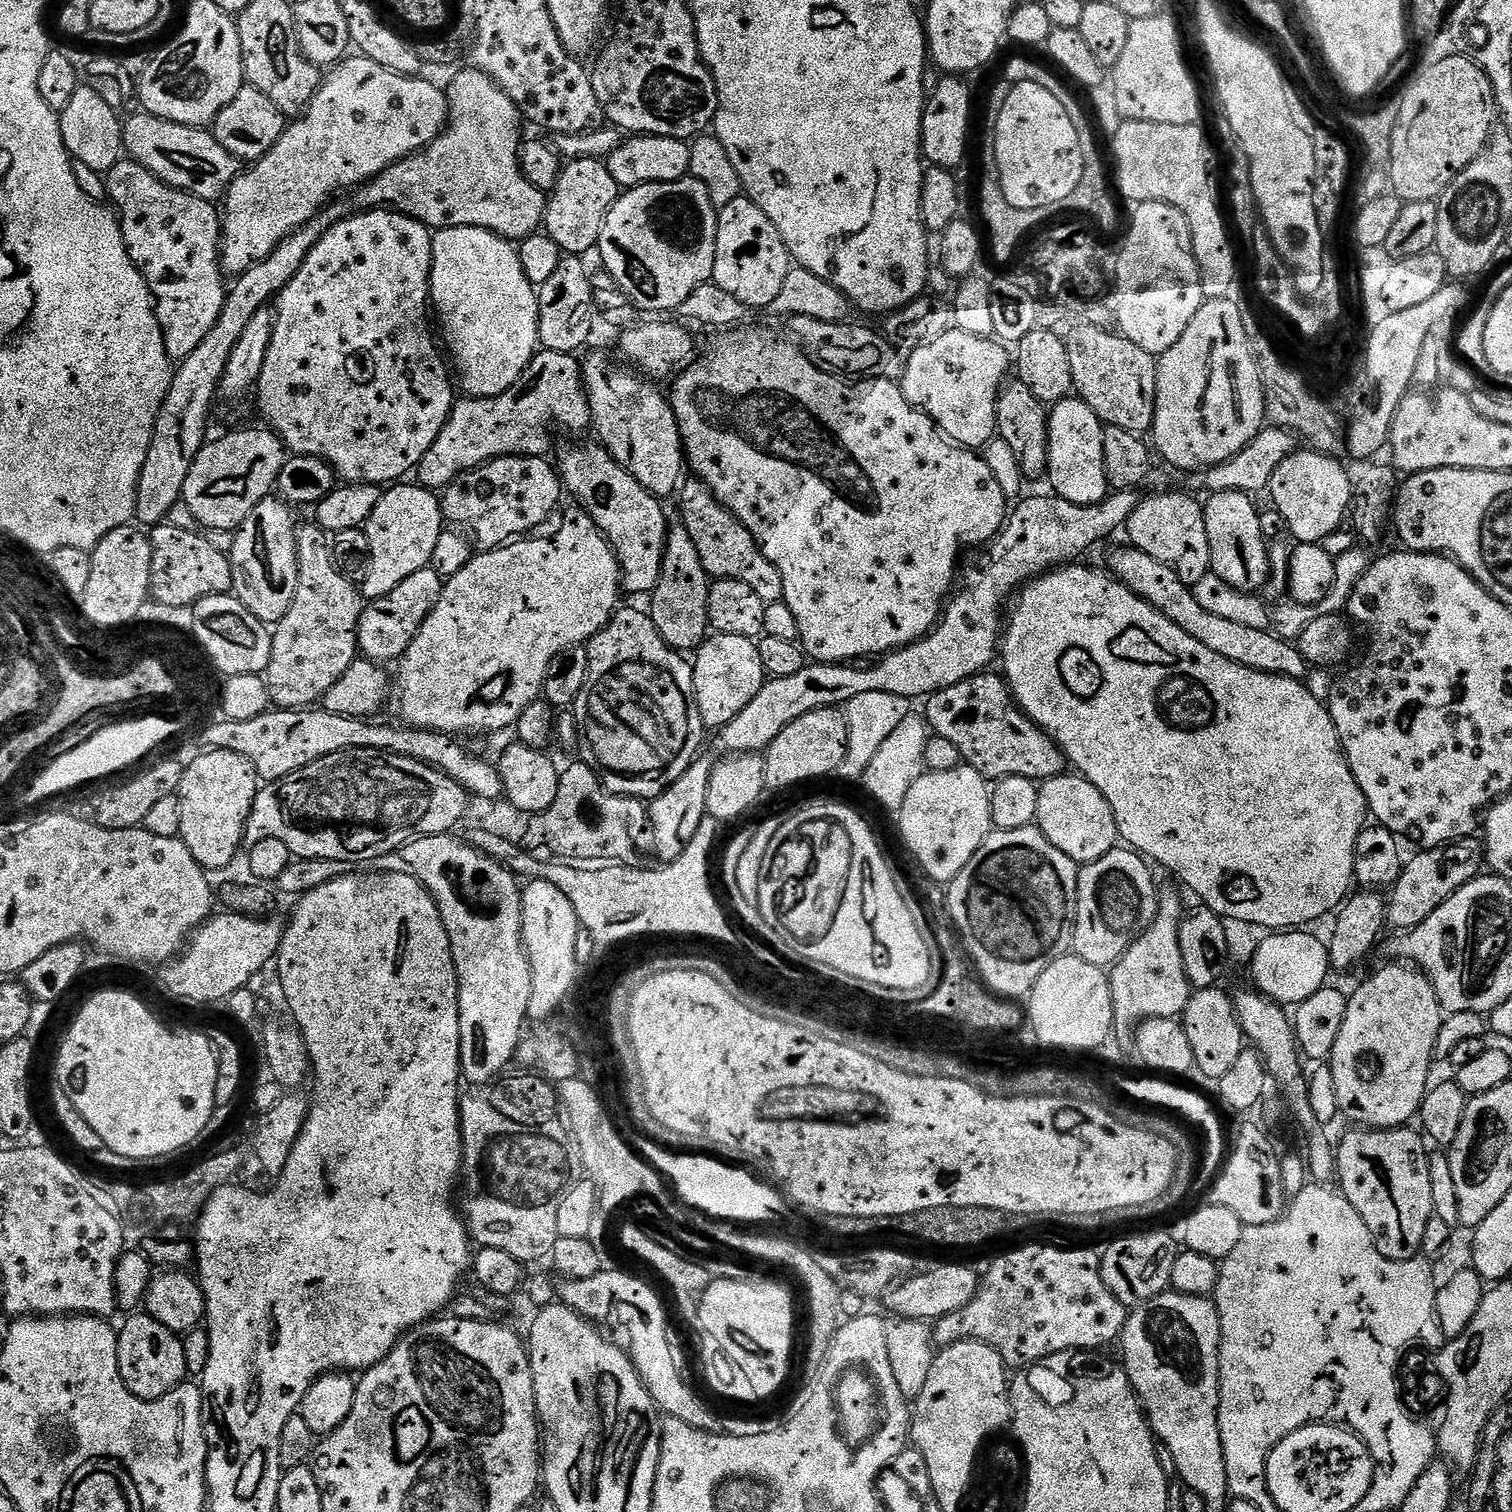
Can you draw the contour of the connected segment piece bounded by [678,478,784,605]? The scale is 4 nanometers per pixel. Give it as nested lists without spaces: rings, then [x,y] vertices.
[[[688,478],[681,483],[678,489],[680,500],[679,519],[690,530],[690,538],[694,538],[694,546],[698,550],[698,558],[702,558],[702,566],[708,571],[709,577],[716,580],[737,580],[746,582],[758,598],[762,598],[764,605],[778,604],[784,599],[782,594],[782,574],[778,574],[778,566],[770,562],[762,554],[758,542],[738,522],[738,518],[728,508],[723,508],[714,498],[714,494],[702,481]]]

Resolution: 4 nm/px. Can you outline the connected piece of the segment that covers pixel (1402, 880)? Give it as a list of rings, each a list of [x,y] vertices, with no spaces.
[[[1465,838],[1459,842],[1449,842],[1435,848],[1424,848],[1403,865],[1399,878],[1386,896],[1386,924],[1389,929],[1409,932],[1414,926],[1426,922],[1450,894],[1466,886],[1481,875],[1486,857],[1483,843],[1476,838]]]

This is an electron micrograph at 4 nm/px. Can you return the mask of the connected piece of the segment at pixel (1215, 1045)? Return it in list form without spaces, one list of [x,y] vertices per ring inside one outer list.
[[[1223,987],[1202,988],[1193,991],[1182,1017],[1186,1038],[1190,1038],[1190,1050],[1194,1050],[1195,1071],[1219,1082],[1234,1066],[1238,1054],[1246,1047],[1246,1039],[1236,1016],[1233,997],[1223,992]]]

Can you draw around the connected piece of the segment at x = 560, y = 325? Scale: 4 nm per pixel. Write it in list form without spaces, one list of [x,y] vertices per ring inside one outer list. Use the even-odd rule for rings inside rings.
[[[565,255],[550,278],[538,287],[539,347],[549,352],[579,353],[579,348],[592,336],[592,323],[598,317],[596,299],[592,293],[593,273],[578,256]]]

